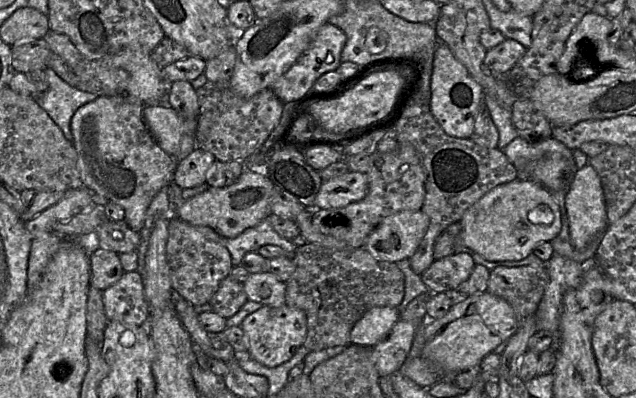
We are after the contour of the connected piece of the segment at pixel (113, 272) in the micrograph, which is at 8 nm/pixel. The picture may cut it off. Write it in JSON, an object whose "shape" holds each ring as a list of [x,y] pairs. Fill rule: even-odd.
{"shape":[[[99,246],[89,252],[91,278],[90,286],[100,291],[115,284],[124,274],[119,255],[113,251],[102,249]]]}

